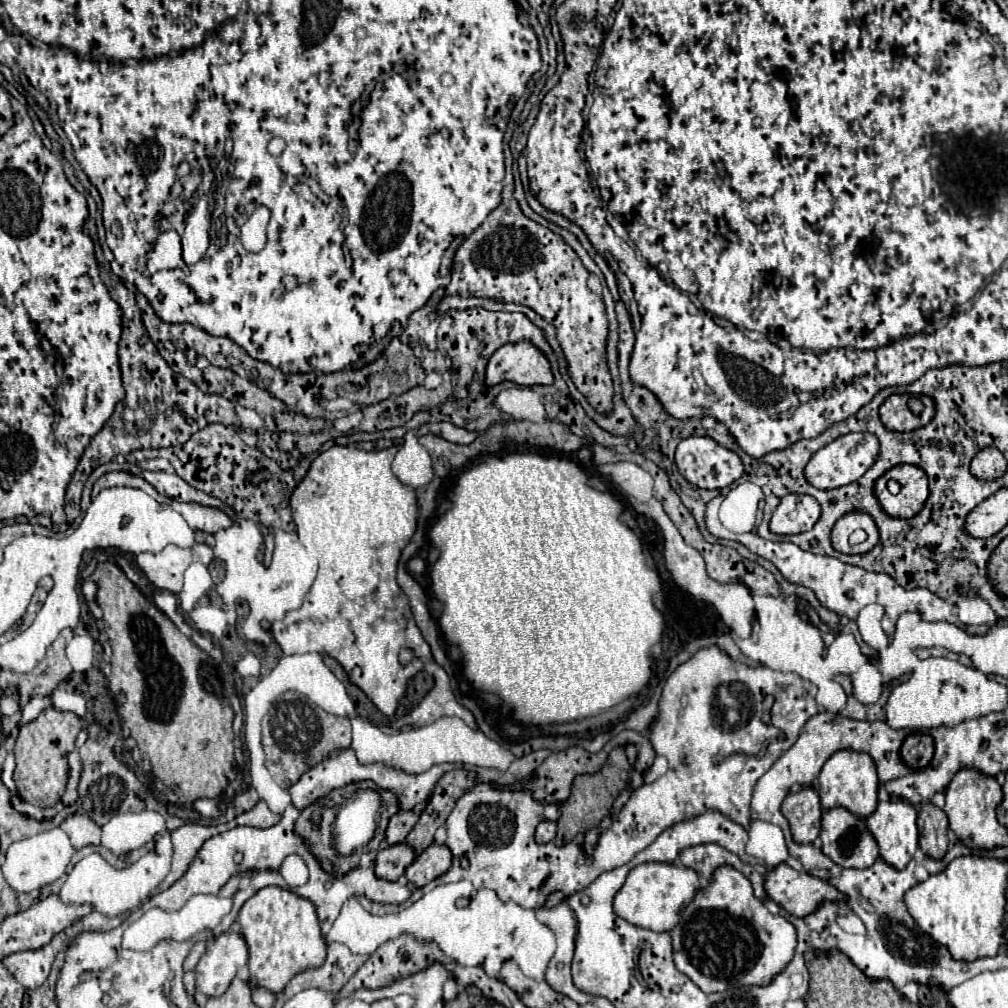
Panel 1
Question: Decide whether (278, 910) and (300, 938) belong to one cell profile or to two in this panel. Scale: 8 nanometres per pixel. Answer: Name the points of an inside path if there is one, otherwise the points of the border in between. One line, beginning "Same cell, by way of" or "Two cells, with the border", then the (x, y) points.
Same cell, by way of (284, 933)

